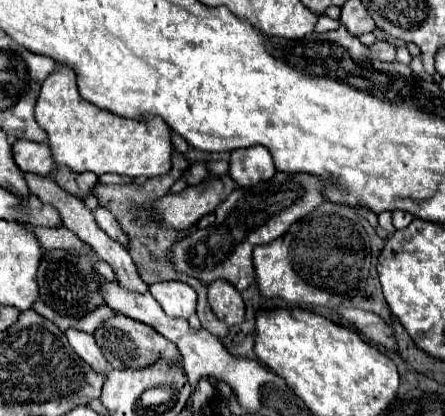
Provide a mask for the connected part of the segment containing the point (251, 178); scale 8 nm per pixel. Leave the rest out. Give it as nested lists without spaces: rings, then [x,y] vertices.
[[[251,146],[251,148],[231,152],[229,176],[241,188],[271,180],[273,174],[275,174],[275,166],[273,166],[273,158],[271,158],[267,148]]]

